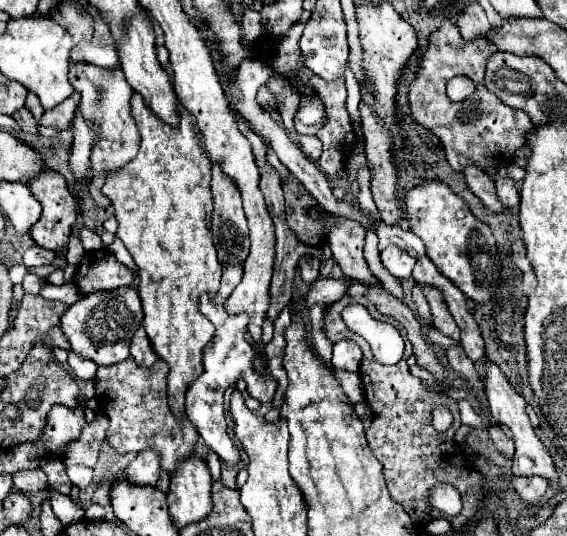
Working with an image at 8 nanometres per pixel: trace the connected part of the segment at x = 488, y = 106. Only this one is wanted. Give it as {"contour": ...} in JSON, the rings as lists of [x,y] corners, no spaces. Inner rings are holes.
{"contour":[[[445,21],[429,41],[431,43],[423,55],[417,79],[411,83],[409,91],[409,107],[413,119],[419,125],[431,129],[441,139],[447,161],[457,173],[463,173],[469,165],[475,165],[479,169],[497,169],[511,163],[513,153],[525,145],[525,135],[527,131],[531,131],[533,123],[529,121],[525,111],[501,103],[501,99],[497,99],[487,91],[487,87],[483,87],[485,65],[489,61],[489,55],[497,51],[495,43],[483,37],[465,41],[459,29],[449,21]],[[457,75],[469,77],[475,83],[475,91],[465,101],[453,103],[445,93],[445,85]]]}

